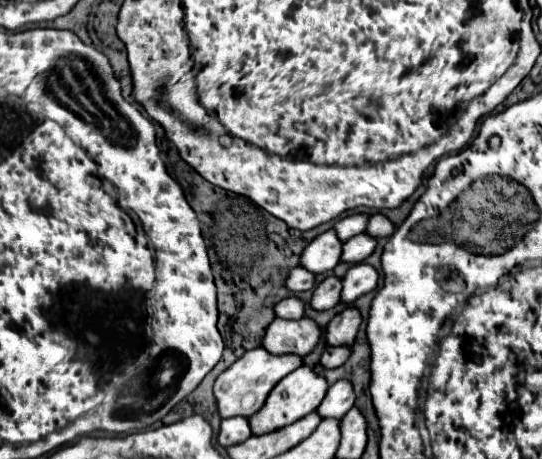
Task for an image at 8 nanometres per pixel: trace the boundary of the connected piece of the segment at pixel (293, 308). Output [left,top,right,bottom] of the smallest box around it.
[275,297,303,319]

